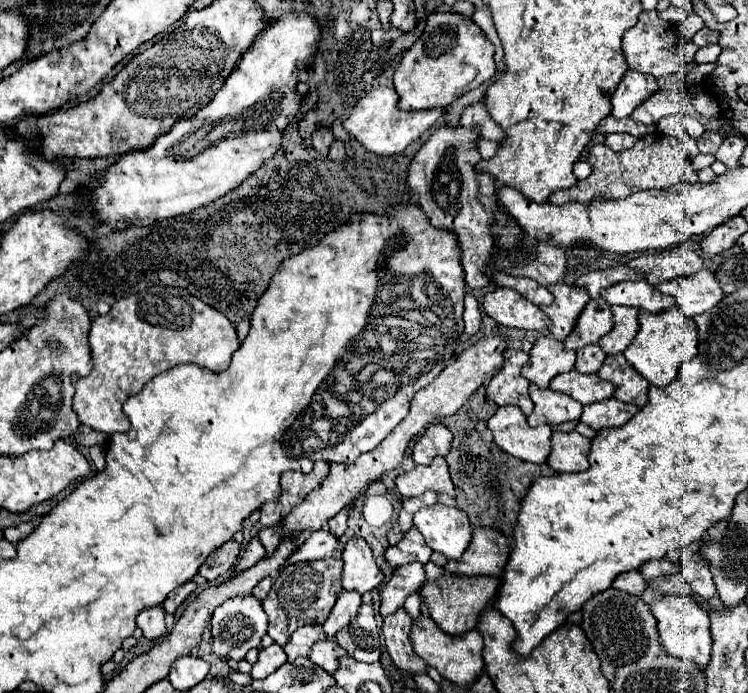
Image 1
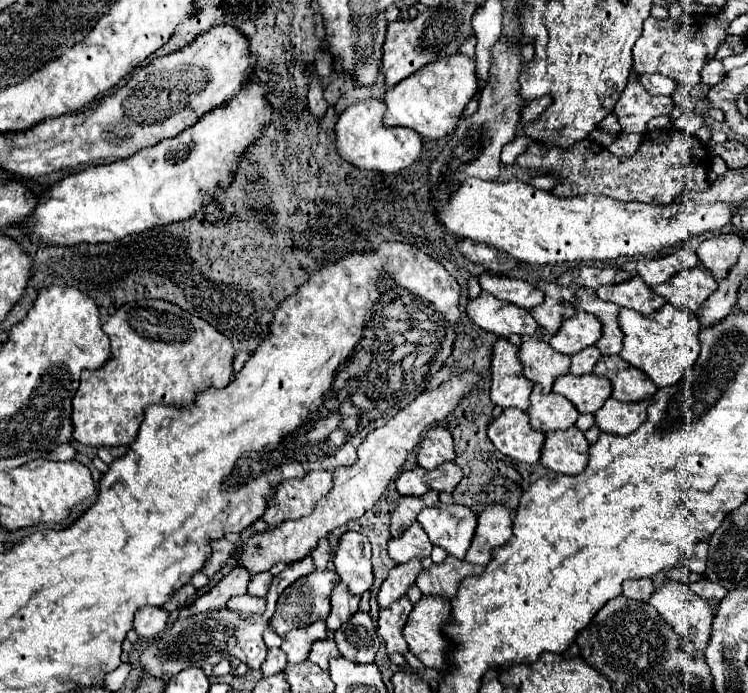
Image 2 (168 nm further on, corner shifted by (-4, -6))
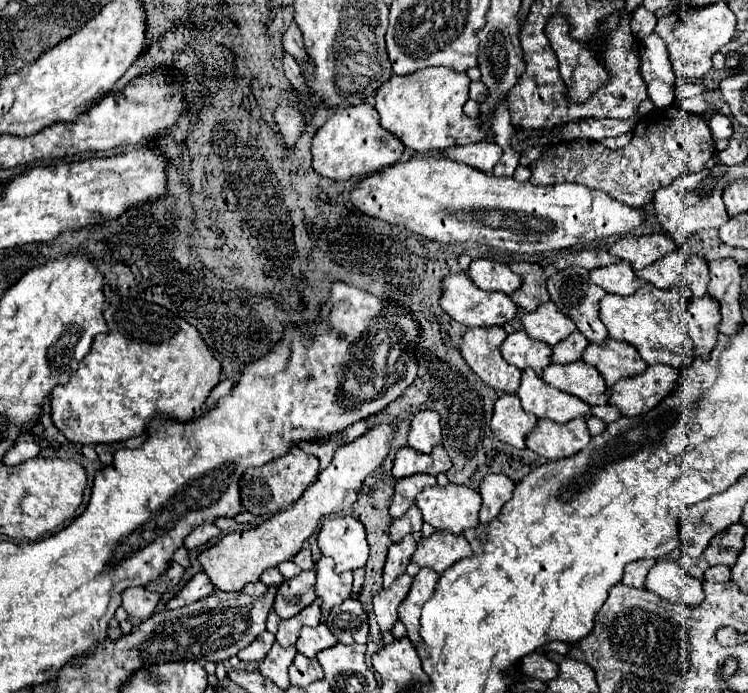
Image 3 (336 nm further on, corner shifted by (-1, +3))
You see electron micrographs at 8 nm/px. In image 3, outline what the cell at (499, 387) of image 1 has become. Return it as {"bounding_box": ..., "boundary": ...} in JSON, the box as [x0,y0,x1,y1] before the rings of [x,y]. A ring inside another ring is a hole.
{"bounding_box":[459,326,521,394],"boundary":[[[501,326],[469,328],[461,336],[459,352],[487,386],[511,394],[521,384],[521,370],[503,360],[499,346],[505,338],[507,332]]]}

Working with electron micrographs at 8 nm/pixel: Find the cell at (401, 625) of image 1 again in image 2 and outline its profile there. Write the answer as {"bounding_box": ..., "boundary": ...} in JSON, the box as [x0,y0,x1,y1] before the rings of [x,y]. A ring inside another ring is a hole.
{"bounding_box":[378,597,412,655],"boundary":[[[402,597],[394,605],[390,605],[388,609],[380,611],[378,635],[384,639],[388,655],[408,653],[408,645],[402,637],[402,629],[406,625],[406,619],[408,619],[410,611],[412,611],[412,603],[408,601],[408,597]]]}

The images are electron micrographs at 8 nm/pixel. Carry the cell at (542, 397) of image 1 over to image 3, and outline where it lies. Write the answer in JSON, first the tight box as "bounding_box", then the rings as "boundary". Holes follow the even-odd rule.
{"bounding_box":[515,368,591,422],"boundary":[[[531,368],[521,372],[521,386],[515,392],[525,412],[553,422],[569,422],[573,418],[591,418],[591,406],[583,400],[551,388]]]}

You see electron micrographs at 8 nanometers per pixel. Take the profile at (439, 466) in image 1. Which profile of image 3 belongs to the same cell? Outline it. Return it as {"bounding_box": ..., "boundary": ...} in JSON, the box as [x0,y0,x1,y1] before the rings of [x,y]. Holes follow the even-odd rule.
{"bounding_box":[393,446,451,478],"boundary":[[[403,446],[395,458],[393,478],[407,478],[413,474],[437,476],[439,472],[447,472],[449,468],[451,468],[451,458],[443,450],[443,446],[433,448],[431,454],[421,454],[411,446]]]}

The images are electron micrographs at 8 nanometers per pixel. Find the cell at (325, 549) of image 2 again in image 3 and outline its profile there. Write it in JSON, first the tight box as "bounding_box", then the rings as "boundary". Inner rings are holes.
{"bounding_box":[293,546,313,570],"boundary":[[[305,546],[305,548],[293,558],[293,562],[295,562],[301,570],[311,570],[311,568],[313,568],[313,556],[311,556],[311,550]]]}

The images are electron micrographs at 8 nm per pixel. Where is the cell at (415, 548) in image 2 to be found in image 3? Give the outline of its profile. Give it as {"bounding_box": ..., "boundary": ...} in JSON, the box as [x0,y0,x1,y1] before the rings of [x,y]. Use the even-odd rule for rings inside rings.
{"bounding_box":[391,504,423,542],"boundary":[[[413,504],[401,518],[395,518],[393,524],[391,524],[391,540],[393,542],[401,542],[403,536],[407,534],[413,534],[413,532],[419,532],[423,526],[423,516],[421,516],[421,510]]]}

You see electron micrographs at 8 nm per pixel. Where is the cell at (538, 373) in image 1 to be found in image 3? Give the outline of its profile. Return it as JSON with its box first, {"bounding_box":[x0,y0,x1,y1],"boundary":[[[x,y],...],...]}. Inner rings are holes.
{"bounding_box":[501,330,551,376],"boundary":[[[523,330],[507,336],[507,340],[501,344],[501,354],[519,370],[533,368],[537,376],[541,376],[543,368],[551,362],[551,348],[545,342],[529,338]]]}

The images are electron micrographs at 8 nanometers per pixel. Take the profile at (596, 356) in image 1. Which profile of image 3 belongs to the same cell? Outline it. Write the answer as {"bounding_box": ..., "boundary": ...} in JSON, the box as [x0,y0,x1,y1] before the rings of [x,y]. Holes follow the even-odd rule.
{"bounding_box":[551,332,589,364],"boundary":[[[573,332],[573,336],[561,340],[561,344],[555,344],[551,348],[551,360],[555,364],[569,364],[581,358],[581,352],[585,350],[589,342],[585,340],[585,336],[581,336],[581,332]]]}

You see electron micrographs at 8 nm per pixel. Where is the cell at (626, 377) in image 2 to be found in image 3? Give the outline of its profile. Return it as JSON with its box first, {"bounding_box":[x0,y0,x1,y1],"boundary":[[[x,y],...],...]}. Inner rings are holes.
{"bounding_box":[581,338,647,388],"boundary":[[[607,338],[601,344],[593,344],[593,342],[587,344],[581,360],[585,364],[595,366],[609,388],[617,380],[627,376],[637,376],[647,368],[645,360],[641,360],[639,352],[633,350],[631,344],[613,338]]]}

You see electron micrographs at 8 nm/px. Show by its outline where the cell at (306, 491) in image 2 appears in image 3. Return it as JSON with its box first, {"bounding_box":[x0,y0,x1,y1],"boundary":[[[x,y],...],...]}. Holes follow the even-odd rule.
{"bounding_box":[241,446,319,516],"boundary":[[[293,446],[285,456],[267,462],[261,468],[249,468],[249,472],[245,472],[245,476],[241,478],[241,510],[251,512],[255,516],[271,516],[275,512],[281,512],[297,498],[301,498],[305,488],[317,480],[317,474],[319,460]]]}

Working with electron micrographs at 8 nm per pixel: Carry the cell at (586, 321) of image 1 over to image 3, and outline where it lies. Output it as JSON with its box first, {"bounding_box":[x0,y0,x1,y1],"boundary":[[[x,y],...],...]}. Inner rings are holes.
{"bounding_box":[519,302,575,346],"boundary":[[[553,302],[541,304],[533,312],[521,314],[519,322],[529,338],[541,340],[549,346],[555,346],[571,332],[575,332],[575,324],[565,314],[561,314]]]}

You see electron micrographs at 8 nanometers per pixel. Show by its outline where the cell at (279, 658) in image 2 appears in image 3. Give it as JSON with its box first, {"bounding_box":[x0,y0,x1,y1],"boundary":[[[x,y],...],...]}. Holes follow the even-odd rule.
{"bounding_box":[239,630,275,662],"boundary":[[[265,630],[261,636],[257,636],[257,640],[253,640],[253,644],[249,644],[247,648],[243,648],[239,652],[239,658],[245,660],[245,662],[253,662],[253,660],[259,662],[259,660],[263,660],[267,656],[273,642],[275,642],[275,636]]]}

